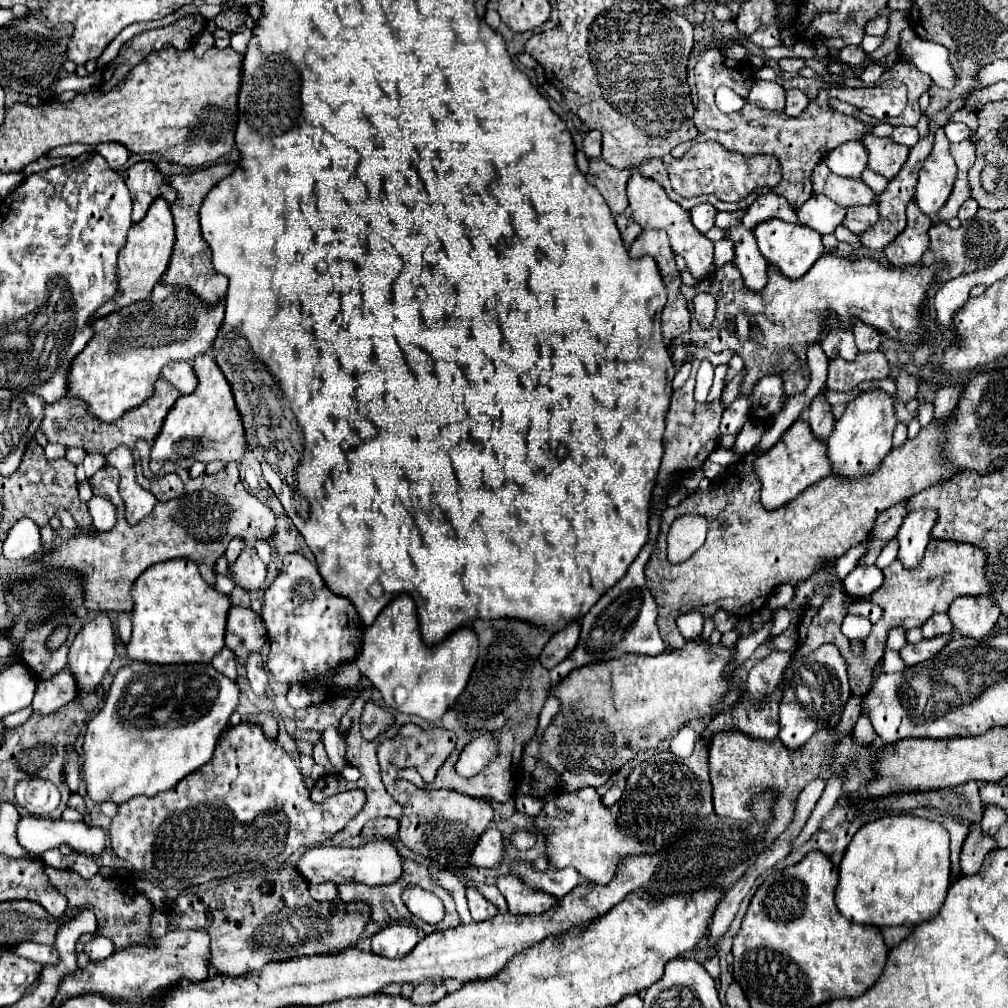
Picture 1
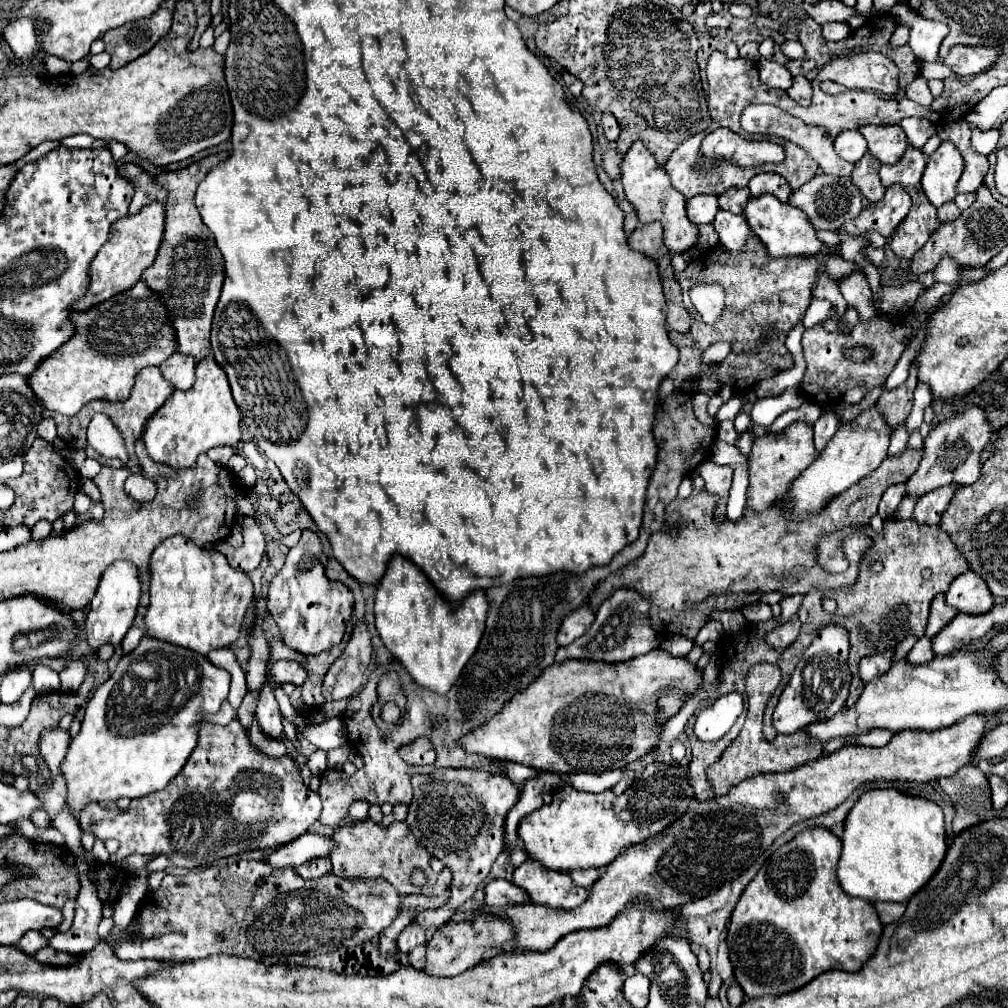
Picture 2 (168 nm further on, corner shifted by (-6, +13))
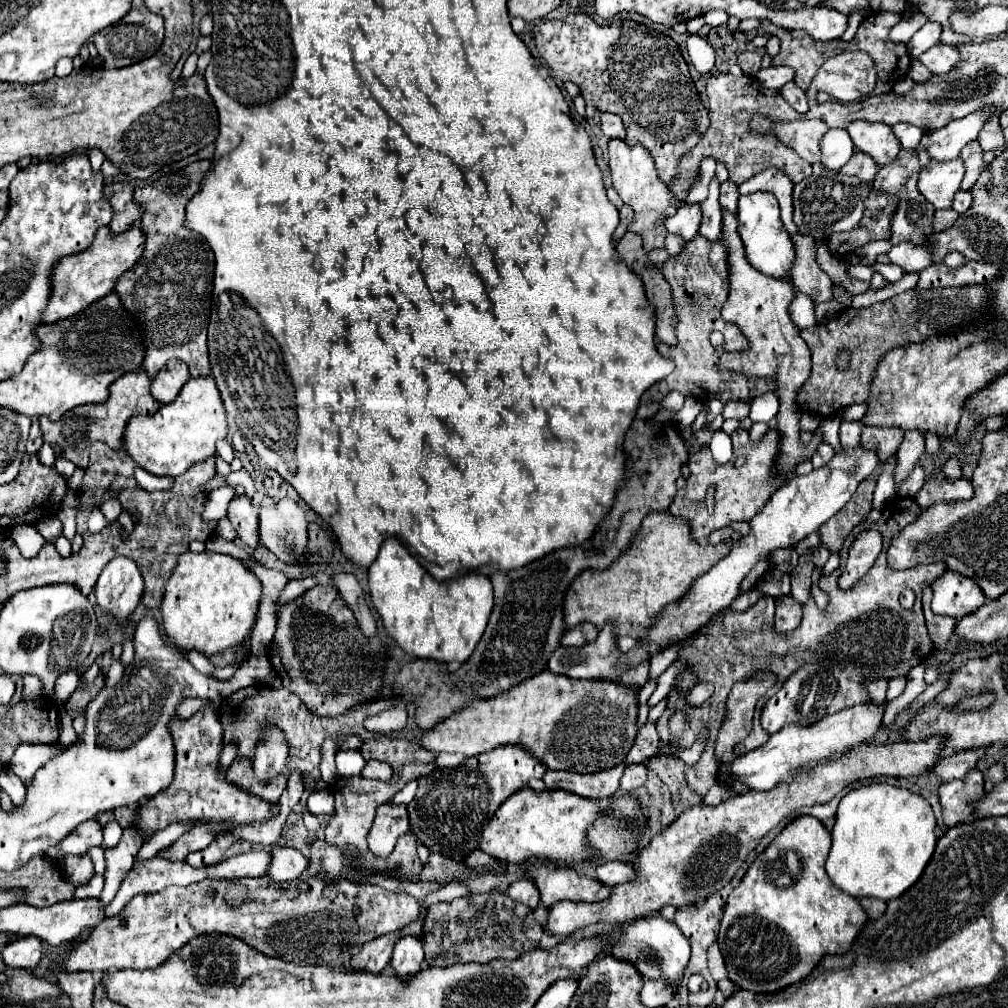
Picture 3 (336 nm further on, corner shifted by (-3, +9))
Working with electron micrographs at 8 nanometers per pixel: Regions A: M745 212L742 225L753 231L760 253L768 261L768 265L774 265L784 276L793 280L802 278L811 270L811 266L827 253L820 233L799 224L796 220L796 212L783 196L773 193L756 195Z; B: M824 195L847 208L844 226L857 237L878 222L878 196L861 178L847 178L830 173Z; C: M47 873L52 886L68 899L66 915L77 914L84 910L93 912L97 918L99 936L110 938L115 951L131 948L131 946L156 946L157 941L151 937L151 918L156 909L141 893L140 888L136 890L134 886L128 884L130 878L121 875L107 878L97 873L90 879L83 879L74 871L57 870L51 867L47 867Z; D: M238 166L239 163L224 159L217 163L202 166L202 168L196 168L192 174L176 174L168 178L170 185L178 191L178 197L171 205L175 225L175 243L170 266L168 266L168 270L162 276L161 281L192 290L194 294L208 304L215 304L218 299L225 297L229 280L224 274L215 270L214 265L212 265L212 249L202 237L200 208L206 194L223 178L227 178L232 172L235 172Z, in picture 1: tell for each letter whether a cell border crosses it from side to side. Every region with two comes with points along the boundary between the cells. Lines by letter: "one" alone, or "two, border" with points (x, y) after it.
A: two, border (796, 222), (789, 222), (774, 217), (762, 221), (753, 230)
B: two, border (876, 203), (859, 206), (853, 205), (847, 208)
C: one
D: one

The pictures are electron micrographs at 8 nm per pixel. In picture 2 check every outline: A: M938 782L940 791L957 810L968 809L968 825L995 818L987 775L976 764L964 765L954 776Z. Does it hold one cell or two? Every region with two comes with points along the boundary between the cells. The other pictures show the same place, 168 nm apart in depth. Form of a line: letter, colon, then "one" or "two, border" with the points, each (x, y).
A: one

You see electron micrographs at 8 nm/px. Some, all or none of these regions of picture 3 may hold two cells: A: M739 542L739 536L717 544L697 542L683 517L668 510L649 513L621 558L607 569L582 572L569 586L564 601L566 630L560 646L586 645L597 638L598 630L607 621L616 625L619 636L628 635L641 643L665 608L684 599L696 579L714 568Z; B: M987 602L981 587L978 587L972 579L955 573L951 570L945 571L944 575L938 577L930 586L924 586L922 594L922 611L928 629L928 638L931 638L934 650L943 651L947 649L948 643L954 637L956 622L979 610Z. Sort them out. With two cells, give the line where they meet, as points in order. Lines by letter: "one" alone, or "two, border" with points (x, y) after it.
A: two, border (566, 629), (584, 621), (591, 622), (598, 629)
B: two, border (930, 586), (932, 591), (930, 608), (937, 614), (951, 616), (956, 621)

